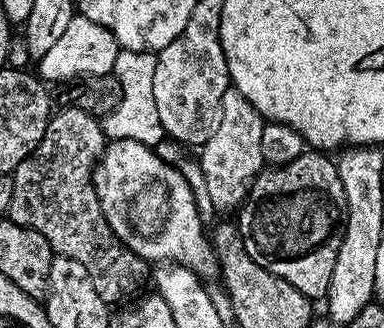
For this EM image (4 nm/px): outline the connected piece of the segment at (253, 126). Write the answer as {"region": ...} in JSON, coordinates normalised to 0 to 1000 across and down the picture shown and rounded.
{"region":[[[602,265],[581,277],[570,387],[560,387],[560,412],[518,454],[518,543],[560,634],[615,640],[648,598],[648,567],[693,500],[685,473],[685,387],[693,378],[680,345],[664,338],[620,271]]]}

